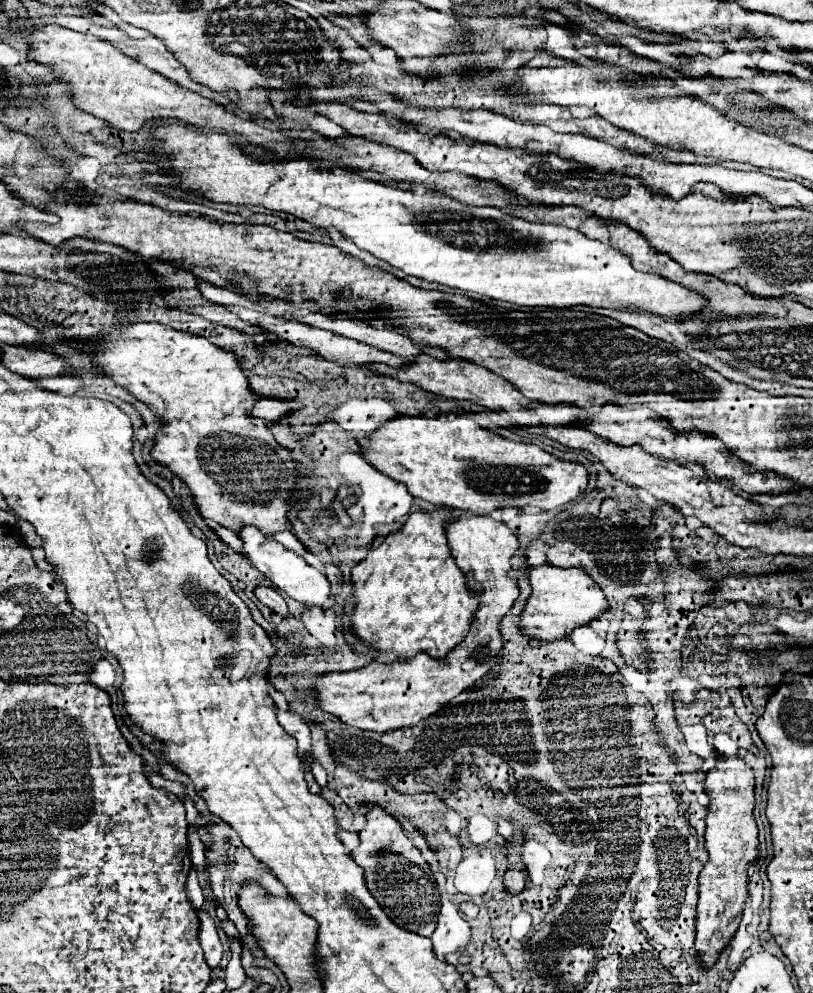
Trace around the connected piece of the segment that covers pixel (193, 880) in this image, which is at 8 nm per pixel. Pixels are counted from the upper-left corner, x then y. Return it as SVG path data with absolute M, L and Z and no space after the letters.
M192 868L192 872L188 874L188 882L186 882L186 894L188 894L188 900L192 902L194 908L200 908L202 902L204 902L204 894L202 894L202 888L198 884L198 872Z

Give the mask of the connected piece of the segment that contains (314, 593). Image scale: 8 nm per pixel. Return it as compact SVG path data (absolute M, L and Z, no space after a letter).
M254 526L242 528L240 538L244 542L244 552L248 554L252 566L258 568L266 578L270 578L276 588L284 590L284 594L288 594L292 600L300 602L302 606L314 604L314 606L320 606L322 610L330 608L330 604L334 602L334 598L332 598L332 592L330 592L330 582L326 580L324 574L320 574L316 568L312 568L310 564L306 564L294 552L286 550L282 544L278 544L274 540L266 540L262 536L262 532L258 532Z

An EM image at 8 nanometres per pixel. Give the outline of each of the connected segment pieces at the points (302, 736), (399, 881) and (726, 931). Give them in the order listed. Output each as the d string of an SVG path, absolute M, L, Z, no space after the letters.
M278 706L276 708L276 714L278 714L278 722L282 724L282 728L292 736L296 738L298 742L298 756L310 756L310 730L306 726L306 722L302 720L300 714L292 712L292 710L280 710Z
M368 804L366 828L360 830L360 846L352 852L352 858L364 868L370 894L392 922L404 930L432 936L440 912L440 892L422 852L406 838L400 822L394 816L374 804Z
M720 758L716 768L712 768L706 774L706 794L710 796L710 806L708 806L708 814L706 814L704 838L706 838L706 850L710 854L710 858L698 878L700 898L698 898L698 916L696 916L696 948L702 954L702 962L706 966L710 966L738 930L738 924L740 924L740 918L744 912L744 904L746 904L746 896L748 896L748 874L746 872L758 860L758 828L756 828L754 816L752 816L754 774L738 758L732 758L732 760Z

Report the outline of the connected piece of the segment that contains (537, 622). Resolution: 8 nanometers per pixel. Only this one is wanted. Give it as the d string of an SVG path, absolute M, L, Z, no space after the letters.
M536 566L530 568L532 594L520 616L520 630L538 640L558 640L566 638L572 630L588 626L594 618L608 610L608 600L600 586L578 568L556 568L556 566Z

